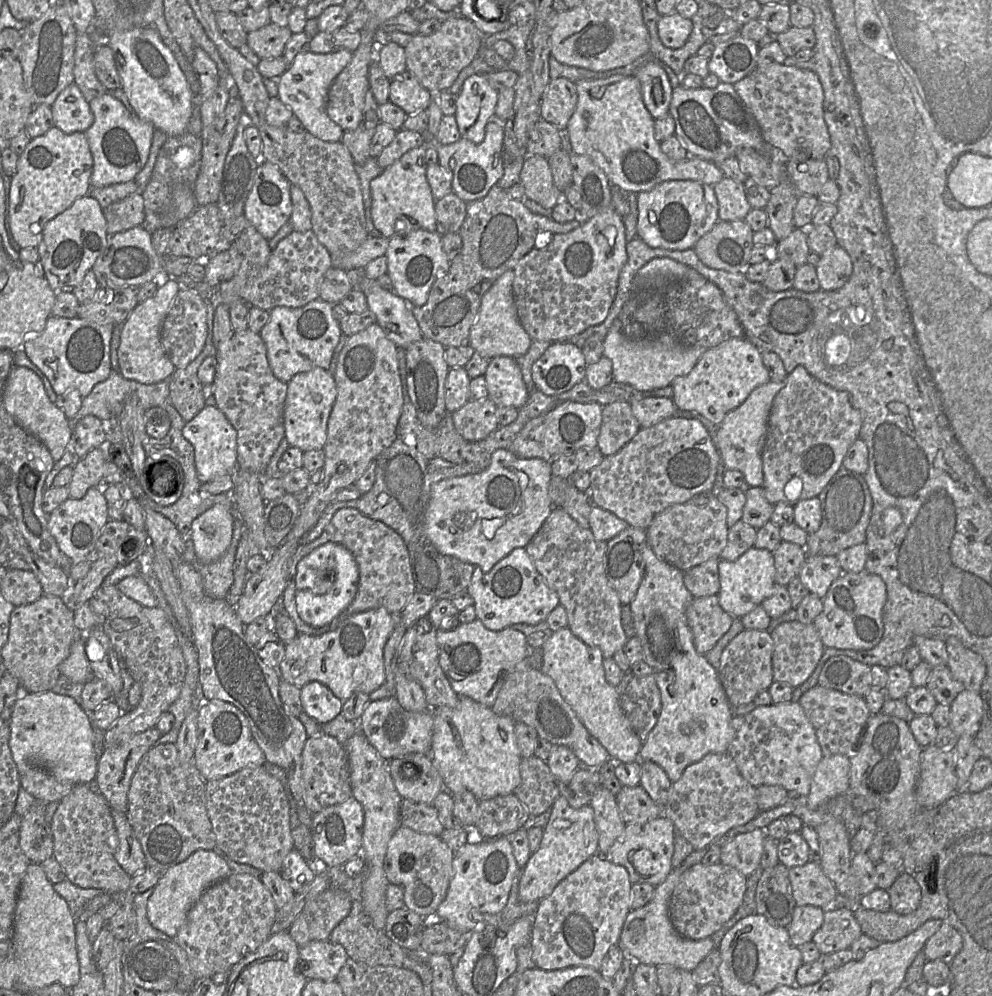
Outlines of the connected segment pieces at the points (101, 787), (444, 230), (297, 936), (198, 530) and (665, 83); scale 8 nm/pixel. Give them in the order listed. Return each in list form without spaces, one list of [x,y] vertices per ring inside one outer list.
[[[155,727],[133,735],[129,740],[116,747],[104,748],[97,763],[97,791],[106,800],[111,811],[126,813],[128,808],[128,790],[135,770],[146,752],[156,744],[161,733]]]
[[[450,192],[435,202],[436,233],[443,236],[458,233],[467,211],[467,202]]]
[[[329,887],[305,904],[288,933],[299,947],[311,941],[329,940],[333,929],[350,913],[351,906],[347,892]]]
[[[218,503],[193,520],[189,538],[201,563],[212,563],[225,553],[232,540],[234,519],[234,508]]]
[[[649,61],[635,74],[641,85],[644,104],[654,119],[669,114],[672,87],[668,76],[658,61]]]

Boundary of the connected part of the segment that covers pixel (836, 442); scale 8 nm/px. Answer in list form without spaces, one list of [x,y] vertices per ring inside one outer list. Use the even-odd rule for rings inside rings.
[[[803,366],[787,374],[784,385],[775,395],[767,421],[762,450],[763,485],[766,499],[772,504],[786,503],[792,507],[801,500],[816,497],[842,467],[848,448],[860,438],[862,419],[847,392],[836,390],[811,376]]]

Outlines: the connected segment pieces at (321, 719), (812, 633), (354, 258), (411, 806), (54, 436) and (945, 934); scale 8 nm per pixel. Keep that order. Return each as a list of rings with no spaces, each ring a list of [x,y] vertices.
[[[312,681],[301,688],[301,702],[304,712],[321,725],[341,715],[345,701],[336,697],[333,692],[321,682]]]
[[[798,620],[784,622],[770,636],[773,640],[773,680],[785,682],[792,688],[800,686],[810,677],[825,649],[814,623],[805,624]]]
[[[368,236],[354,251],[344,255],[330,255],[332,267],[344,271],[356,268],[364,269],[370,261],[380,256],[385,256],[387,247],[387,239]]]
[[[409,799],[401,800],[400,826],[438,837],[444,830],[438,819],[437,810],[432,805],[416,803]]]
[[[12,366],[3,388],[3,404],[17,424],[47,447],[54,461],[63,456],[71,437],[70,419],[49,400],[42,380],[34,371],[24,366]]]
[[[942,924],[925,943],[923,948],[927,961],[940,960],[950,964],[962,947],[962,936],[948,924]]]

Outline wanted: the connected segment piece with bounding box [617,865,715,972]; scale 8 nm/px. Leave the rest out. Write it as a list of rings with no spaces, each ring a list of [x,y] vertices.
[[[680,865],[672,869],[666,880],[655,887],[654,896],[644,907],[630,910],[620,934],[618,946],[626,956],[636,964],[657,966],[674,966],[686,971],[693,971],[698,964],[715,949],[711,937],[691,940],[681,936],[674,928],[669,916],[669,902],[680,876],[687,870]]]

